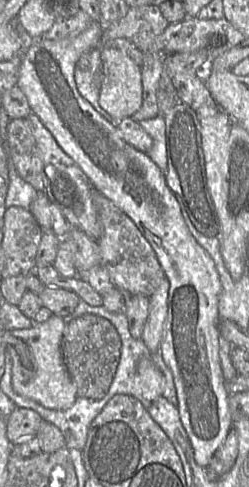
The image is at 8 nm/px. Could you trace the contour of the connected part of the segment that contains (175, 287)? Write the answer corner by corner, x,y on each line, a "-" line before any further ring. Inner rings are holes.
92,22
87,29
75,37
60,40
35,39
22,59
17,86
25,94
31,111
39,117
62,150
84,172
93,188
131,218
156,254
169,281
167,316
158,351
171,372
179,417
193,448
194,459
198,465
206,468
215,451
233,428
229,406
230,395
225,386
219,357
221,282
213,260
187,228
179,202
166,184
159,167
146,153
126,143
120,137
116,127
103,118
77,89
74,78
77,62
81,56
89,54
92,49
99,46
103,32
99,23

